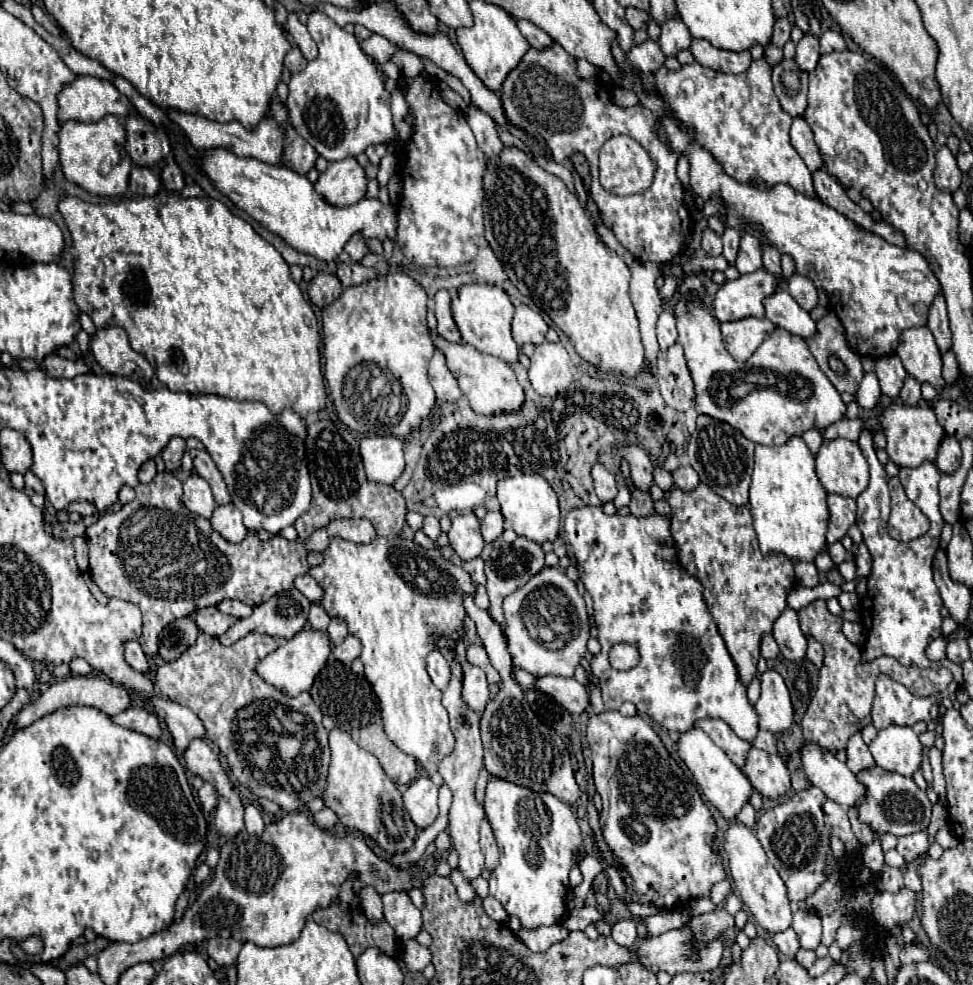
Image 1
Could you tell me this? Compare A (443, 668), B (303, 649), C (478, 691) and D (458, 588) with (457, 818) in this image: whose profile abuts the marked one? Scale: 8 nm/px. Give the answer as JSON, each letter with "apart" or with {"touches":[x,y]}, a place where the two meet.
{"A":{"touches":[450,667]},"B":"apart","C":{"touches":[460,685]},"D":{"touches":[453,734]}}

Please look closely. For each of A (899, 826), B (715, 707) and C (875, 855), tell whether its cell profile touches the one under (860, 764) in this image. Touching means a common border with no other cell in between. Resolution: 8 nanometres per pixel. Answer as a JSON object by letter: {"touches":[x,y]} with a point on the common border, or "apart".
{"A":{"touches":[865,769]},"B":"apart","C":"apart"}

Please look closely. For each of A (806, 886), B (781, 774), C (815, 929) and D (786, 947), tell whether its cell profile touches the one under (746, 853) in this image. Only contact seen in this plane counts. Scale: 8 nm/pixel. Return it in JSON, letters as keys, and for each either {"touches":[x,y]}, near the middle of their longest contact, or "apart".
{"A":{"touches":[773,866]},"B":"apart","C":{"touches":[792,918]},"D":{"touches":[782,930]}}

